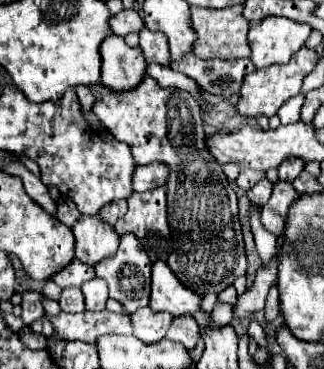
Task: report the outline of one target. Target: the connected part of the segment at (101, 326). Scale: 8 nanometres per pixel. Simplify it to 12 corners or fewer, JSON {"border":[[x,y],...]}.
{"border":[[112,311],[46,315],[60,339],[96,343],[130,335],[130,315]]}

